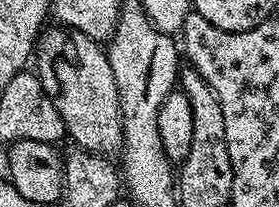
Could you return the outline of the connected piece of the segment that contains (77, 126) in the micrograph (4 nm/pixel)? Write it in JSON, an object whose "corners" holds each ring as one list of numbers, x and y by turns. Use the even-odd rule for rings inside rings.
{"corners":[[57,27,40,34,35,41,36,80,43,91,51,99,51,103,61,112,65,120,68,136,74,137,80,148,88,149,91,153,104,154,105,149,116,150,121,145,121,104,115,87,115,77,111,71,109,54,101,49,94,38,83,35,79,30,70,27]]}

